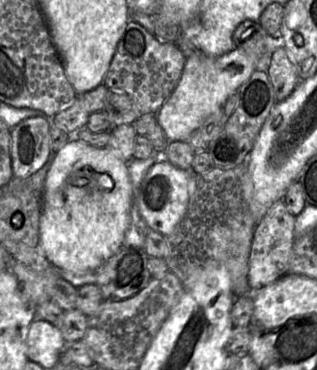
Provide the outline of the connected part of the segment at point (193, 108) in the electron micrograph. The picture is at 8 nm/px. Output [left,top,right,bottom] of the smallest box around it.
[155,48,256,141]

